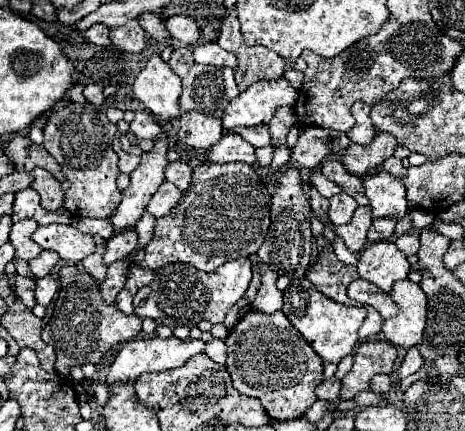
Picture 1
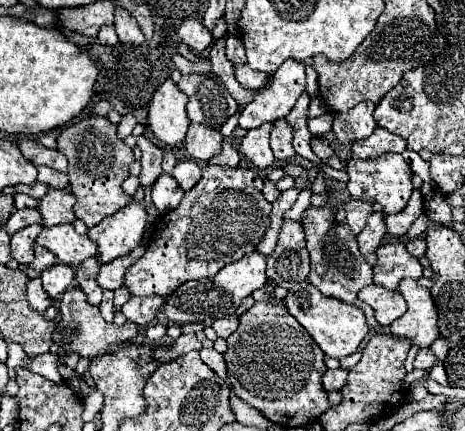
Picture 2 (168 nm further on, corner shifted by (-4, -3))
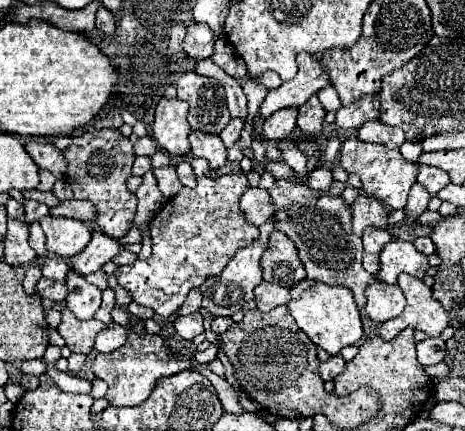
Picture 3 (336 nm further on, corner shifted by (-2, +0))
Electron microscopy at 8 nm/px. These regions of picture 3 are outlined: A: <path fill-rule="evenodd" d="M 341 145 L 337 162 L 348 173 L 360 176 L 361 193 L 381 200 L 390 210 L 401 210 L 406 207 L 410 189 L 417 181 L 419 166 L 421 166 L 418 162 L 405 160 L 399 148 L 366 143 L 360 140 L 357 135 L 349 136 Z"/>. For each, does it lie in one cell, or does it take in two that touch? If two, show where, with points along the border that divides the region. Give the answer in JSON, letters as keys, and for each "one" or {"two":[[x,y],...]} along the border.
{"A":"one"}

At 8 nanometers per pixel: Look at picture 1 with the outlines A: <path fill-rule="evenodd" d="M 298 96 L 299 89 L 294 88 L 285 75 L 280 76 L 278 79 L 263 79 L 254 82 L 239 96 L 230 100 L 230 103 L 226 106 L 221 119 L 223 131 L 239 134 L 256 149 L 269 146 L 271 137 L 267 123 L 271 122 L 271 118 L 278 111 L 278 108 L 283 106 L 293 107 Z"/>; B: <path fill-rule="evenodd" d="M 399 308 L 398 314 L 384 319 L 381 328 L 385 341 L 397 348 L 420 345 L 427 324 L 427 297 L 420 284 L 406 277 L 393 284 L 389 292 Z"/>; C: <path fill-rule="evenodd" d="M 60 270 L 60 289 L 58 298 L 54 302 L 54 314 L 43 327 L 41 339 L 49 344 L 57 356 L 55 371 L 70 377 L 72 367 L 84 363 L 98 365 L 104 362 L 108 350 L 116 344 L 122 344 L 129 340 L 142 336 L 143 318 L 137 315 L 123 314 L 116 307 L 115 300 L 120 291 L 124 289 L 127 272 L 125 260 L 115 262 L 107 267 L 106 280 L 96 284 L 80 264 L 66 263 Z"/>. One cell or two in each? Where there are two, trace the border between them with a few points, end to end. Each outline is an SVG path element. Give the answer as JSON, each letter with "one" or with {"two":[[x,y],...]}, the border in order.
{"A":{"two":[[266,124],[239,126],[229,130]]},"B":"one","C":{"two":[[99,284],[98,292],[102,300],[107,304],[114,303]]}}

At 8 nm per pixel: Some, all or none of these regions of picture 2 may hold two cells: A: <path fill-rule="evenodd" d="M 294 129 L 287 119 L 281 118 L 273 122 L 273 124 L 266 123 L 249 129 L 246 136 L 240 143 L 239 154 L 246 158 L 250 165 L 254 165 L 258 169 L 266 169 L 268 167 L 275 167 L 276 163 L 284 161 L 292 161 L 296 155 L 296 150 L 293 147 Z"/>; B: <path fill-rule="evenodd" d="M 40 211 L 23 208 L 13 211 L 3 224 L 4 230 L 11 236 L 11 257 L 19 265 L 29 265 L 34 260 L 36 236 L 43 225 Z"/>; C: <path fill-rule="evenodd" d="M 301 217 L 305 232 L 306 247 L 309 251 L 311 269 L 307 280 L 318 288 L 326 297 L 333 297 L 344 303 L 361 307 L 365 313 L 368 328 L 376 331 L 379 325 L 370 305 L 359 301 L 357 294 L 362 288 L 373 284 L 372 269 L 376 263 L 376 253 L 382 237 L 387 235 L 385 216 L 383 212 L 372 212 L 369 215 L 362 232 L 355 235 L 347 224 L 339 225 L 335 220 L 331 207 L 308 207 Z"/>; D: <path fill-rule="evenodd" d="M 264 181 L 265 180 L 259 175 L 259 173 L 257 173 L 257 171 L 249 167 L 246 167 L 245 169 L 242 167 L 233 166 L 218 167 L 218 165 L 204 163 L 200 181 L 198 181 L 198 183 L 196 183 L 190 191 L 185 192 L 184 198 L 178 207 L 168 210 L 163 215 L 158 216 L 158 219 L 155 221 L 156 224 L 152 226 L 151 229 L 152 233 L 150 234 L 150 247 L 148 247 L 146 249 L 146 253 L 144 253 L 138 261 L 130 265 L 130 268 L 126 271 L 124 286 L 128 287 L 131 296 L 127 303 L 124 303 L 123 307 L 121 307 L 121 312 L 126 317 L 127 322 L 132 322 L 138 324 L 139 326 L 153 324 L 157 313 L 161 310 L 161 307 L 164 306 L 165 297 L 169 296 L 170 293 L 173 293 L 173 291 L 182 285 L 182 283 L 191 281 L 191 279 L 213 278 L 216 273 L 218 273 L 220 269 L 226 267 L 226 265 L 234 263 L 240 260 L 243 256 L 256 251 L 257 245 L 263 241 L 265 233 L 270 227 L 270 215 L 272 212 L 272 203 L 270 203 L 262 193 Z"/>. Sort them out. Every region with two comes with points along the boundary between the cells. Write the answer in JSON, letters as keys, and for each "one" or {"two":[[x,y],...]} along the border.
{"A":{"two":[[273,124],[268,143],[278,161]]},"B":{"two":[[40,224],[38,222],[28,224],[18,229],[11,236]]},"C":{"two":[[356,236],[355,239],[359,252],[372,266]]},"D":{"two":[[131,296],[161,295],[164,298]]}}

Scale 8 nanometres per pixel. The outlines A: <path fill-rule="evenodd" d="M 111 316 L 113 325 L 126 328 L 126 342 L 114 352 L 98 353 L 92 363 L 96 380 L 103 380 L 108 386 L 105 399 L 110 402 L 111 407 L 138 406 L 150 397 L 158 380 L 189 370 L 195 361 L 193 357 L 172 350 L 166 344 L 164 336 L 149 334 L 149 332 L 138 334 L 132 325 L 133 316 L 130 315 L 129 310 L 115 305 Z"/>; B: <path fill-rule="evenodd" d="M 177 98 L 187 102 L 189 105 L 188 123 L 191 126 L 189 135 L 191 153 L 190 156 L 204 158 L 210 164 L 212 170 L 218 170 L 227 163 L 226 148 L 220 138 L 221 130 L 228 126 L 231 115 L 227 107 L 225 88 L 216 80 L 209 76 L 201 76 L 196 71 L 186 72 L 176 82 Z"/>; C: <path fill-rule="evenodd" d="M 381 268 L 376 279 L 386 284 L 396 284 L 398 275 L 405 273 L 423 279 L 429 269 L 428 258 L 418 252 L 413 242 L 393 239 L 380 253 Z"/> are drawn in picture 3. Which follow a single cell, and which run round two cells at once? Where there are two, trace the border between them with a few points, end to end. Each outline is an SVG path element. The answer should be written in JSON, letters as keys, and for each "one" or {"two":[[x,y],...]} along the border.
{"A":"one","B":{"two":[[191,131],[198,130],[218,135]]},"C":"one"}

